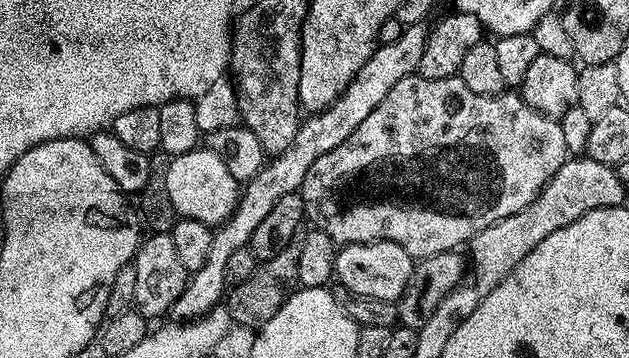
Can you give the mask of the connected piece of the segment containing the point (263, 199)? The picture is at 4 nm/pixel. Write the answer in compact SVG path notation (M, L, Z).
M424 23L410 25L405 27L398 41L380 43L337 99L323 111L309 114L301 122L294 141L290 141L290 149L286 149L281 155L269 158L257 175L243 184L231 215L213 230L206 265L191 272L184 292L178 297L178 301L174 301L170 312L173 320L199 319L225 298L226 288L230 283L227 277L227 262L230 261L231 255L238 249L249 246L254 229L258 228L282 197L299 192L306 173L310 173L310 165L314 165L318 157L330 153L330 149L338 149L338 145L342 145L342 141L346 141L346 137L350 137L350 133L354 133L354 129L358 129L358 125L362 125L362 121L370 117L370 113L382 101L382 97L386 97L386 93L390 93L390 89L394 89L394 85L402 81L402 77L419 72L422 51L426 49L429 32L429 28Z

